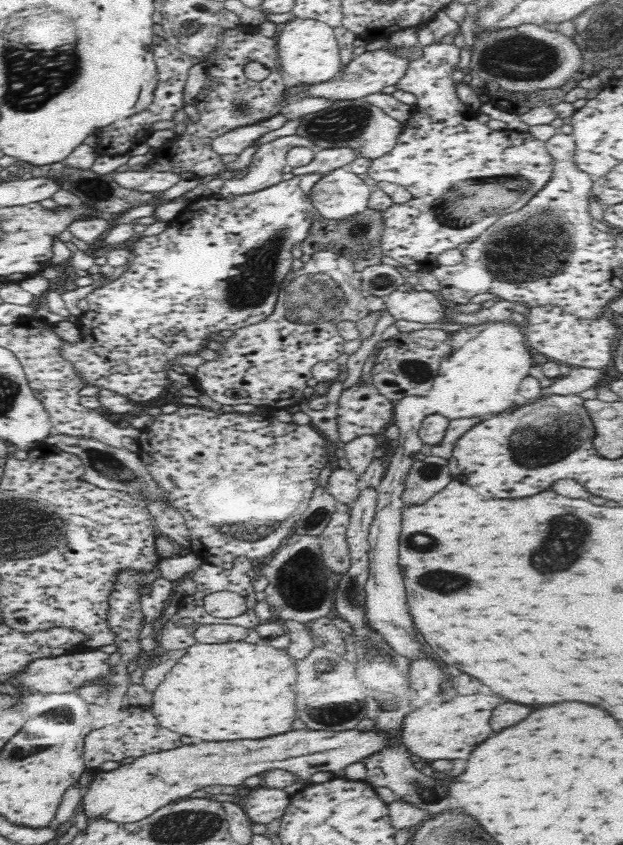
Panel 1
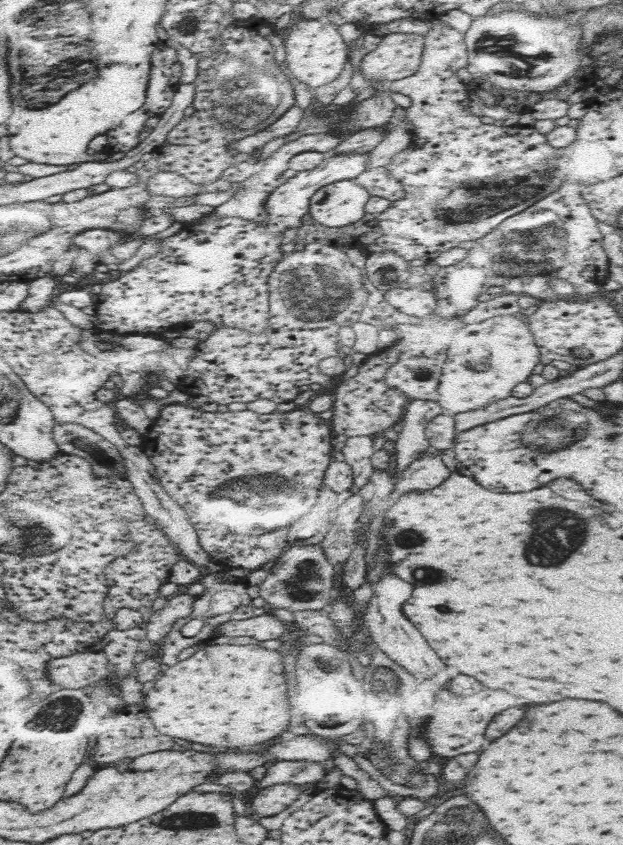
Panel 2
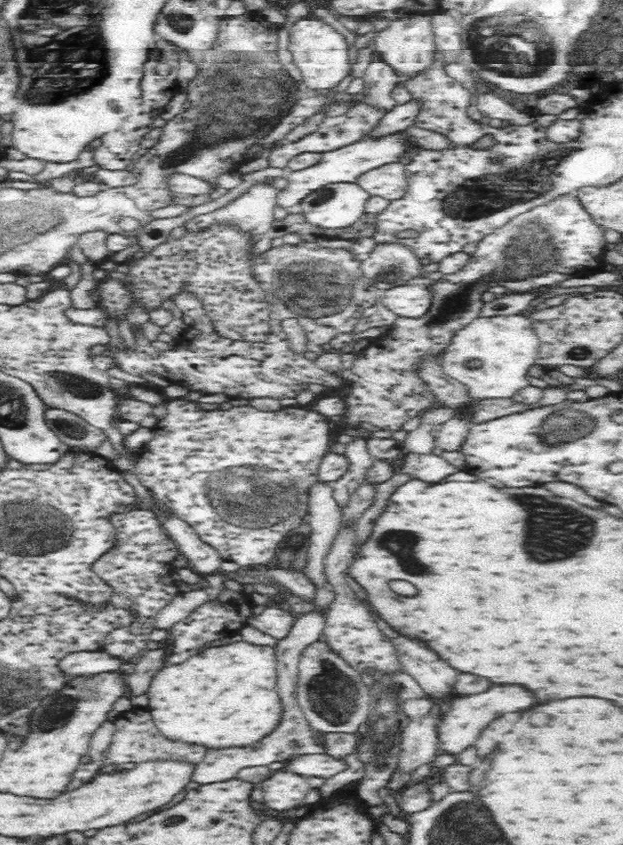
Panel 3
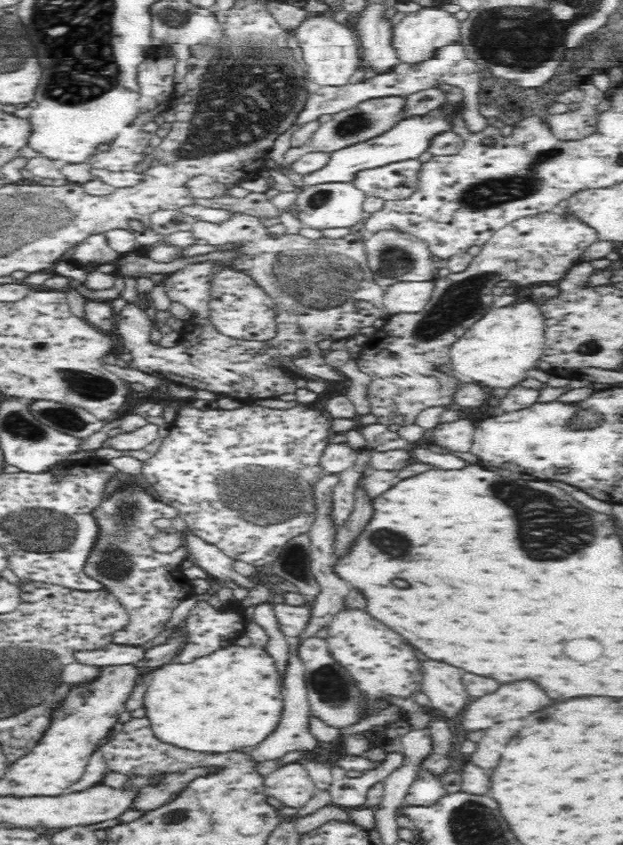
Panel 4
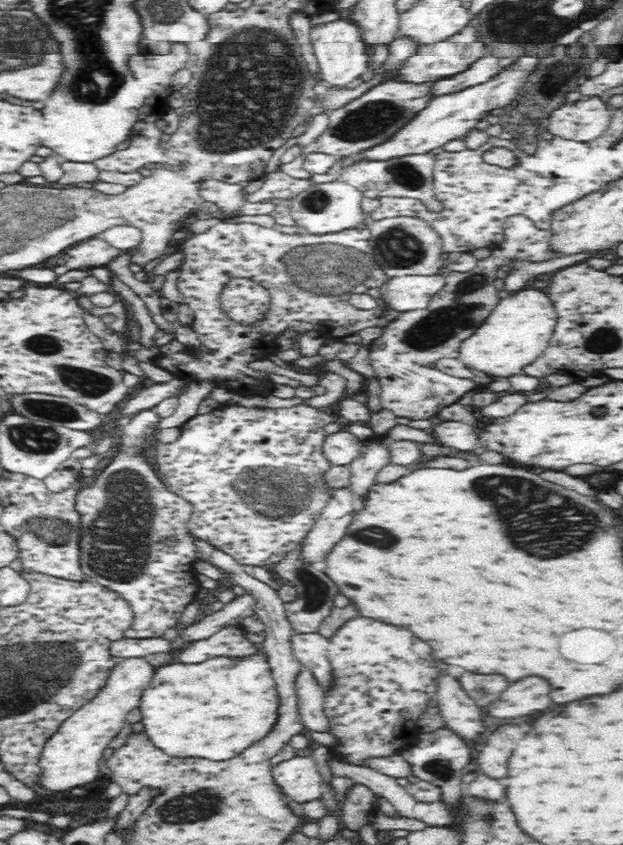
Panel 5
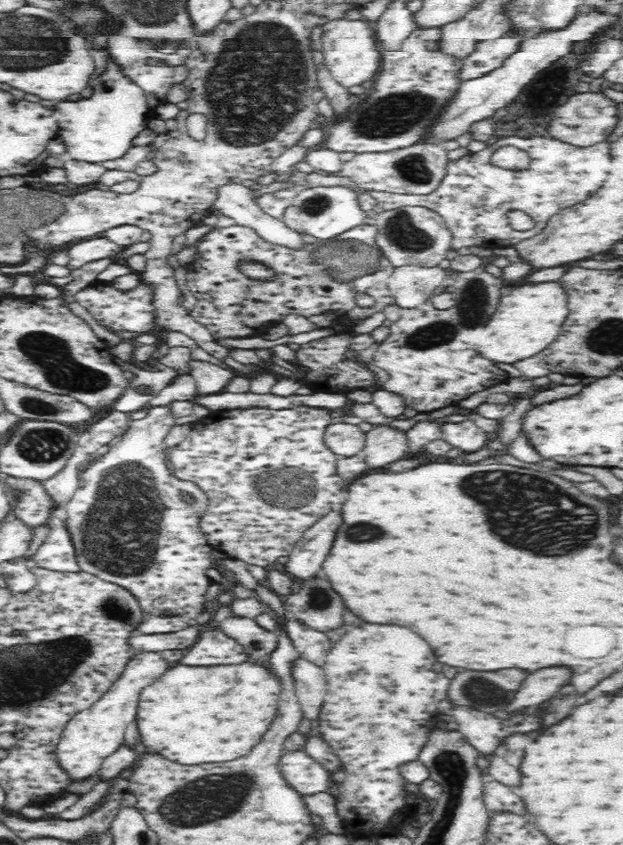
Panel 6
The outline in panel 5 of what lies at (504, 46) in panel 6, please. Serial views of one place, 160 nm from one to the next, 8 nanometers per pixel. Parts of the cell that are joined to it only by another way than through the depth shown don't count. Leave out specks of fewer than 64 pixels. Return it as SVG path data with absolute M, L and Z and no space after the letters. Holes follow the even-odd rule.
M492 55L480 58L480 60L474 62L466 72L456 74L456 76L450 76L450 78L440 80L440 82L432 83L427 92L427 96L434 99L438 98L438 96L446 96L446 94L460 92L472 88L472 86L489 82L500 72L500 68L502 68L498 64L499 59L500 58Z

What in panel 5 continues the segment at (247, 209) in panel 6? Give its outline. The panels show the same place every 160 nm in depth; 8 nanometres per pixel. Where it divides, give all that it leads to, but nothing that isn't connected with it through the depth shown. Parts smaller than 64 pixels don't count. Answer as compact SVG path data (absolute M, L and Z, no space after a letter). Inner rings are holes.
M206 180L198 186L198 195L204 201L214 202L226 213L238 211L245 202L244 188L240 184L226 184L220 180Z

